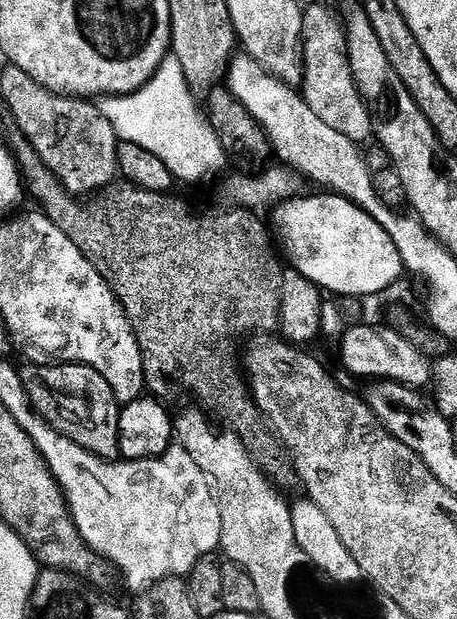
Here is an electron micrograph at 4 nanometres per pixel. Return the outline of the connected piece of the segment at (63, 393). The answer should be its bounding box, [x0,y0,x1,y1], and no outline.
[35,362,121,460]

